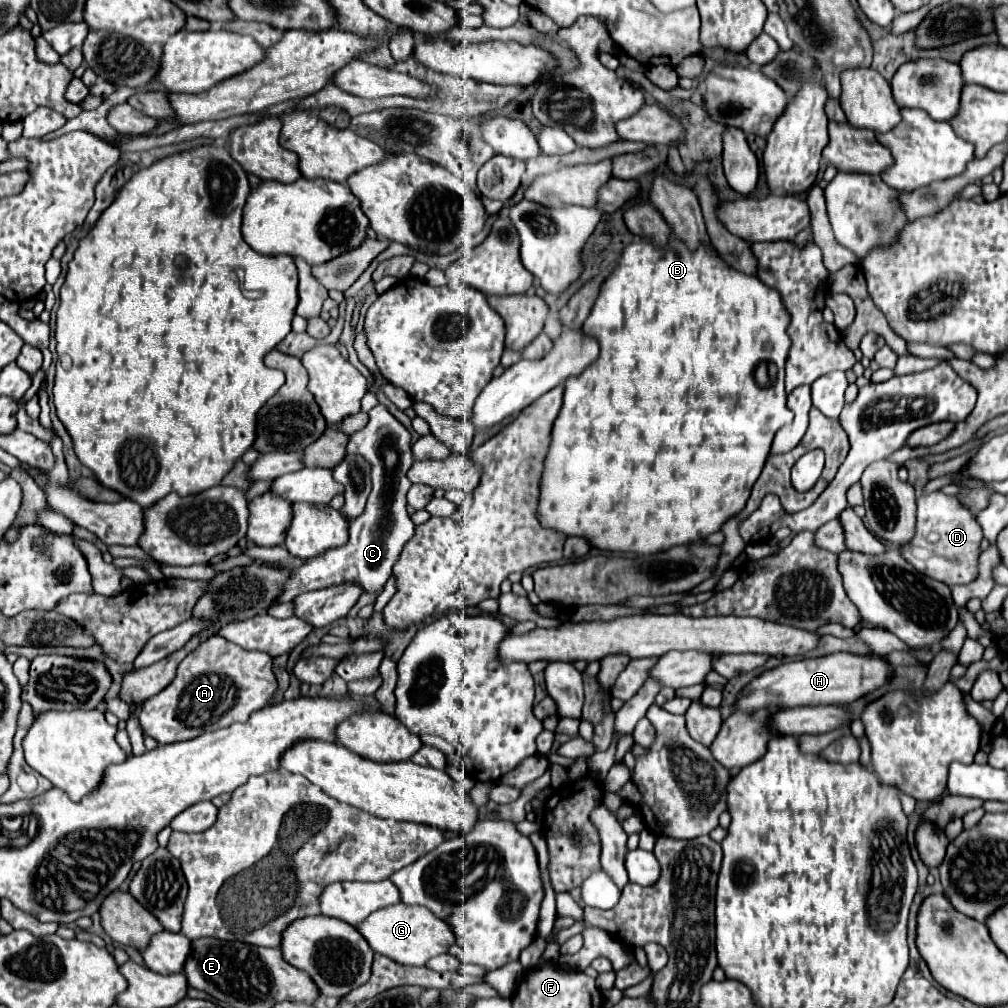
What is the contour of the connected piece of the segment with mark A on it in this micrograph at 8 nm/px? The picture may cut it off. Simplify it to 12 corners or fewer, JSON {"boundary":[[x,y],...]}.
{"boundary":[[215,635],[143,701],[159,743],[247,721],[273,659]]}

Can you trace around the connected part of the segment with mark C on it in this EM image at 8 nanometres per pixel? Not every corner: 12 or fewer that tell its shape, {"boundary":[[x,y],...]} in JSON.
{"boundary":[[379,403],[349,437],[373,491],[347,545],[295,569],[277,603],[355,583],[381,593],[415,533],[409,431]]}

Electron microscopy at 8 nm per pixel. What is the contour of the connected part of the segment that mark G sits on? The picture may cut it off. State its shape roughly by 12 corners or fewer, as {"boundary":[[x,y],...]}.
{"boundary":[[399,903],[357,929],[375,953],[427,965],[455,943],[427,907]]}

